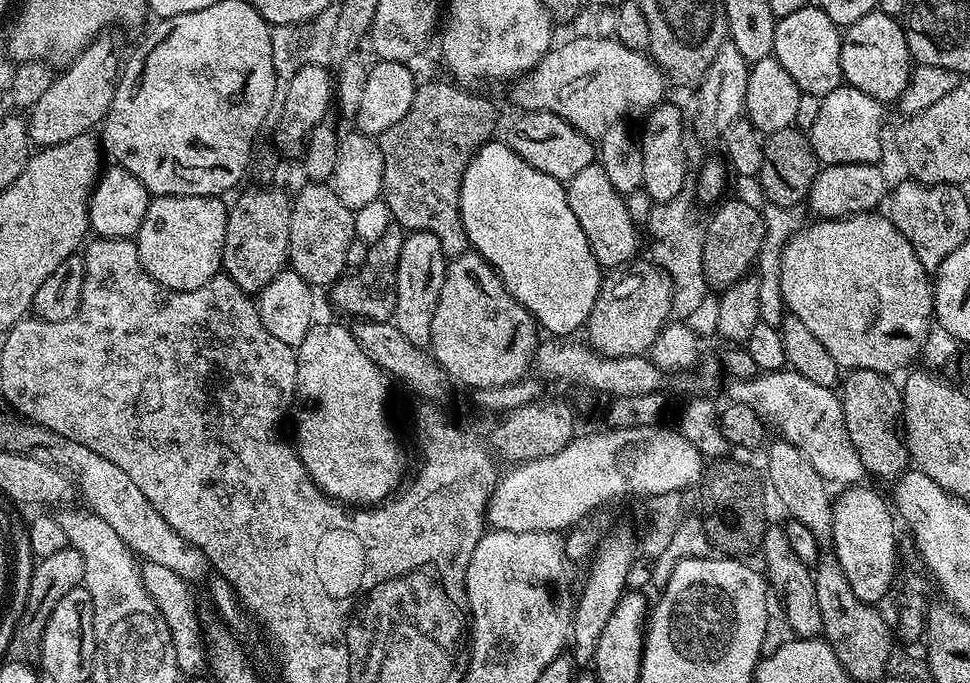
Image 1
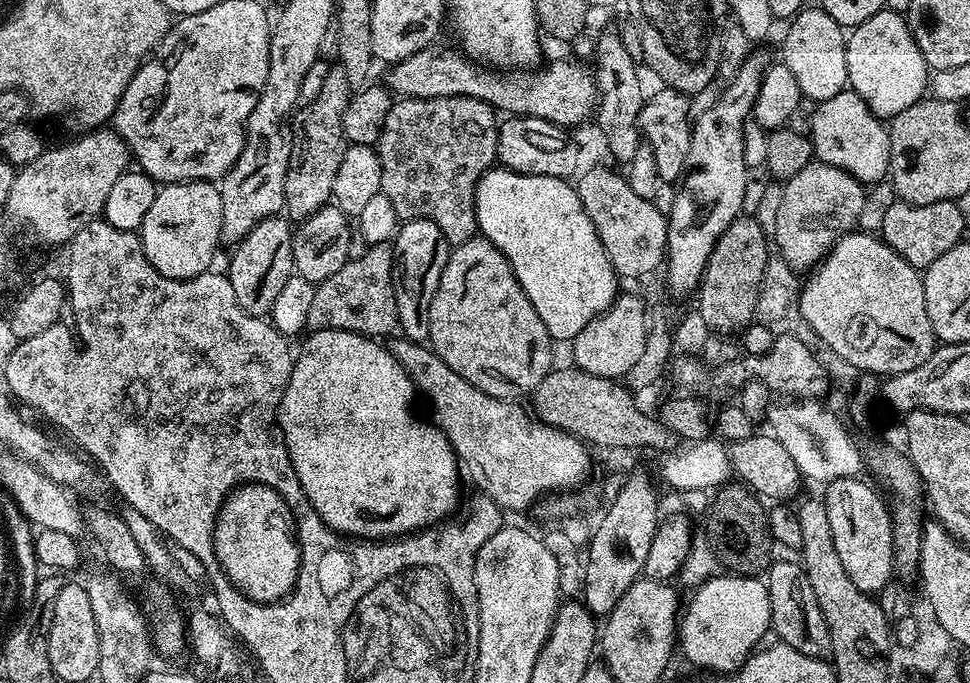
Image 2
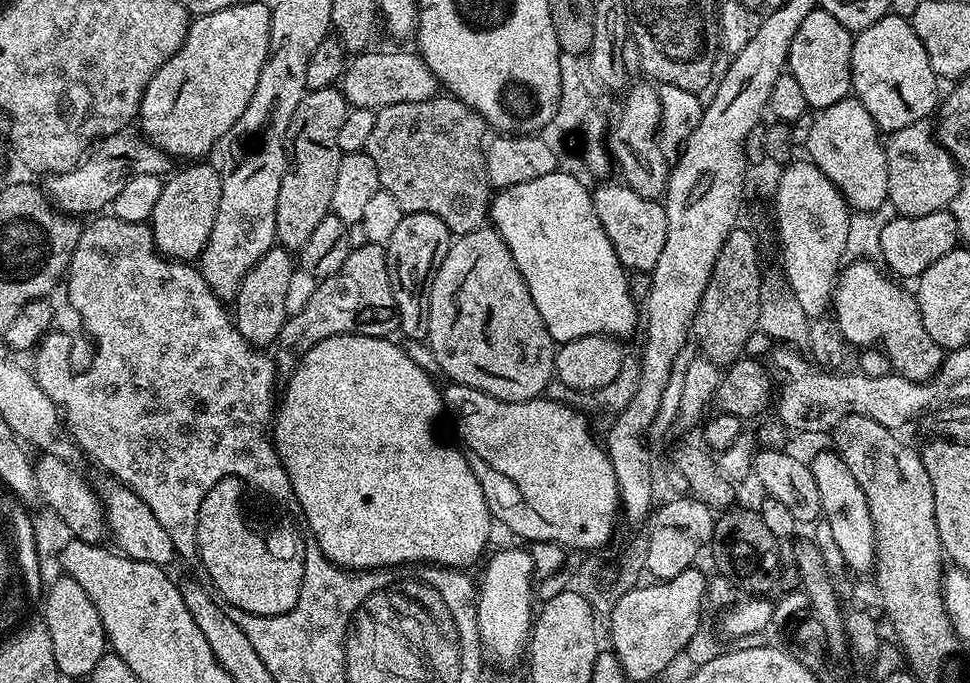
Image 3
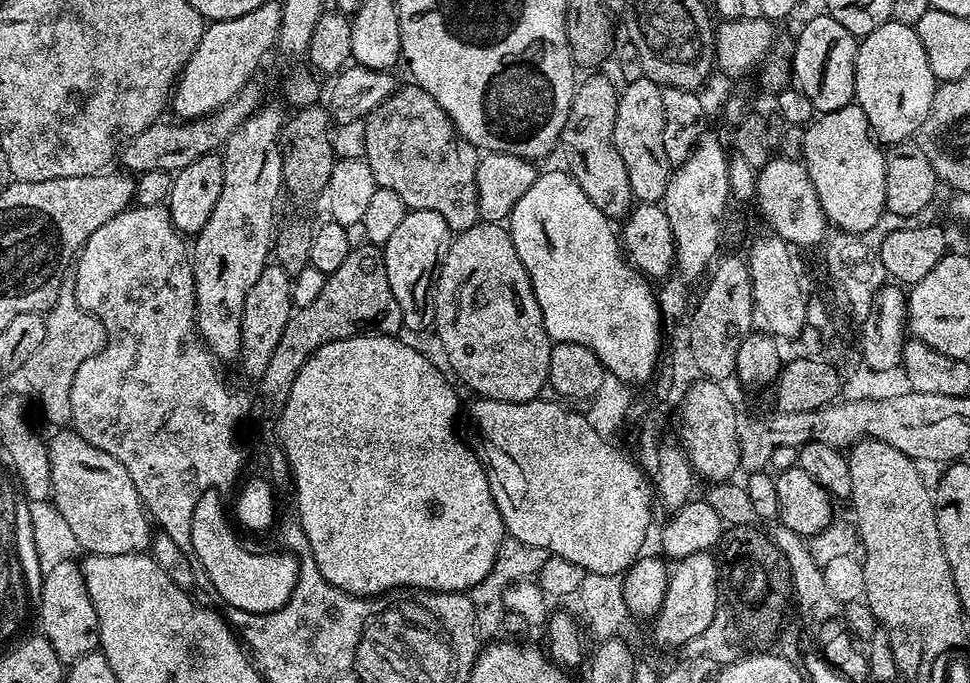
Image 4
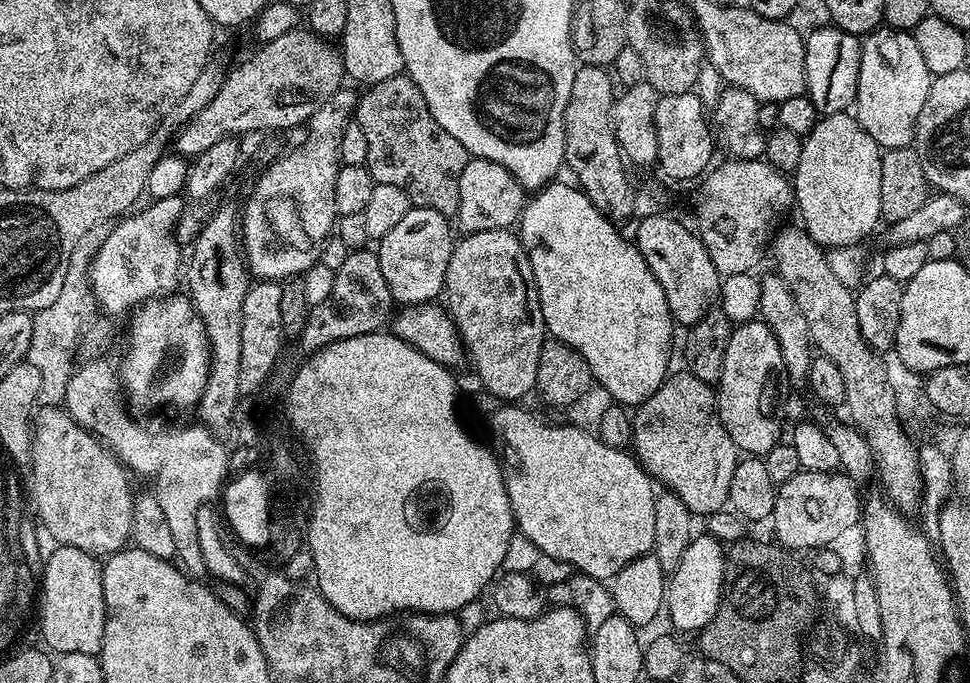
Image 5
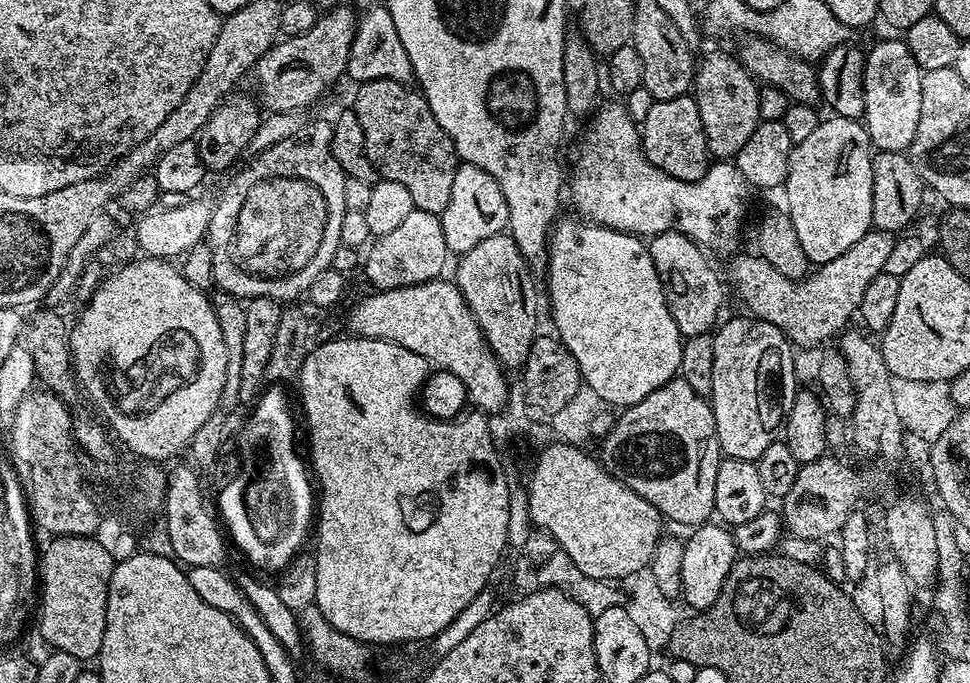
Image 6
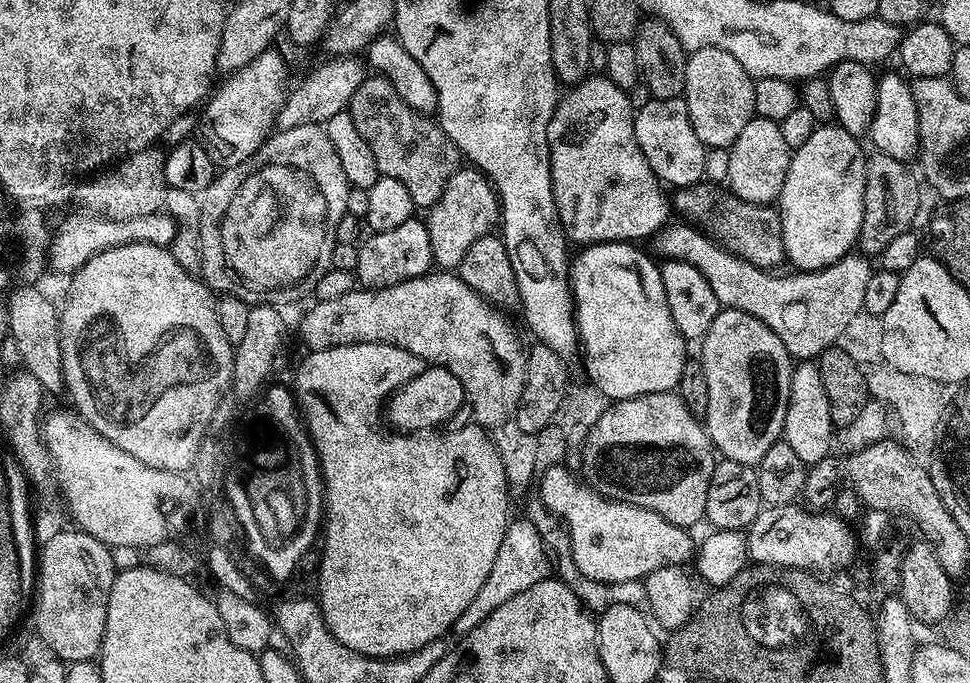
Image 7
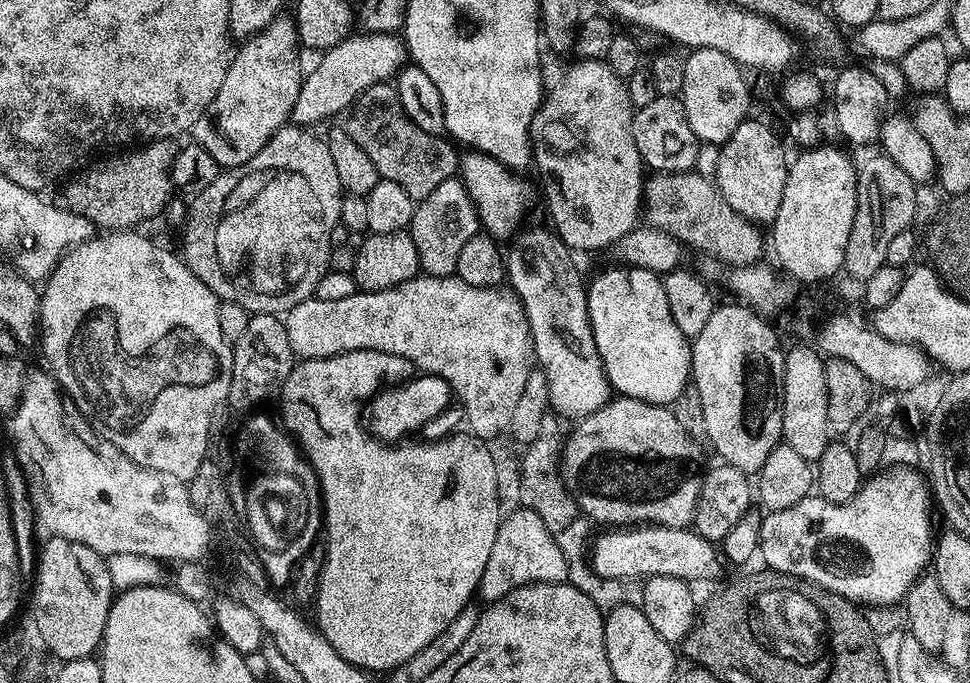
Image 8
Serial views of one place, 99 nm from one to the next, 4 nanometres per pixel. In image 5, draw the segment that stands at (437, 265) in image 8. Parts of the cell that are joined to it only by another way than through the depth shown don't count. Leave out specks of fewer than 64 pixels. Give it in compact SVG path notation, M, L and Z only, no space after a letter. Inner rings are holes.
M469 159L462 178L458 178L458 210L454 220L459 231L467 234L482 230L512 228L520 219L526 203L526 189L517 182L514 174L498 162Z

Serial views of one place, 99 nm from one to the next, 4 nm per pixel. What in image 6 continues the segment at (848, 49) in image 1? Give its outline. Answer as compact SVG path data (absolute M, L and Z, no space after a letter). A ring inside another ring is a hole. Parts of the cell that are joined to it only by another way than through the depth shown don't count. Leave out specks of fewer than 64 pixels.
M880 40L872 49L867 49L864 58L864 114L862 123L872 140L873 149L882 152L907 153L914 142L918 130L918 118L922 114L922 78L914 54L910 54L907 43L900 40Z

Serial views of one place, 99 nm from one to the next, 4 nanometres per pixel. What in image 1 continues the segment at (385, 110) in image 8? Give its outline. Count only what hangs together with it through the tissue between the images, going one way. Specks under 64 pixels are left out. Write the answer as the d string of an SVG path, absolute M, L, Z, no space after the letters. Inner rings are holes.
M432 80L429 84L421 83L406 114L402 114L402 118L398 118L398 122L394 122L390 130L386 130L378 137L384 163L380 194L386 206L390 206L390 214L395 223L408 232L434 234L434 238L438 238L438 242L442 244L442 254L451 258L461 256L470 248L466 226L462 226L460 209L462 178L474 154L483 144L493 139L496 108L486 97L476 93L479 91L469 90L455 82L444 80Z

